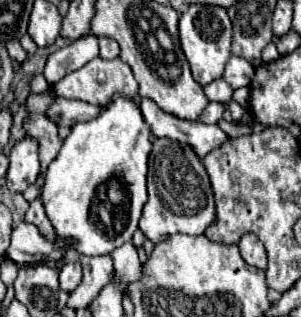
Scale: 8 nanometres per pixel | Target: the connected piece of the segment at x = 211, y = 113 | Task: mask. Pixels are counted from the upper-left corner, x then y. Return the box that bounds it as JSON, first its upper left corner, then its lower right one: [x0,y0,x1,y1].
[200,103,224,123]

